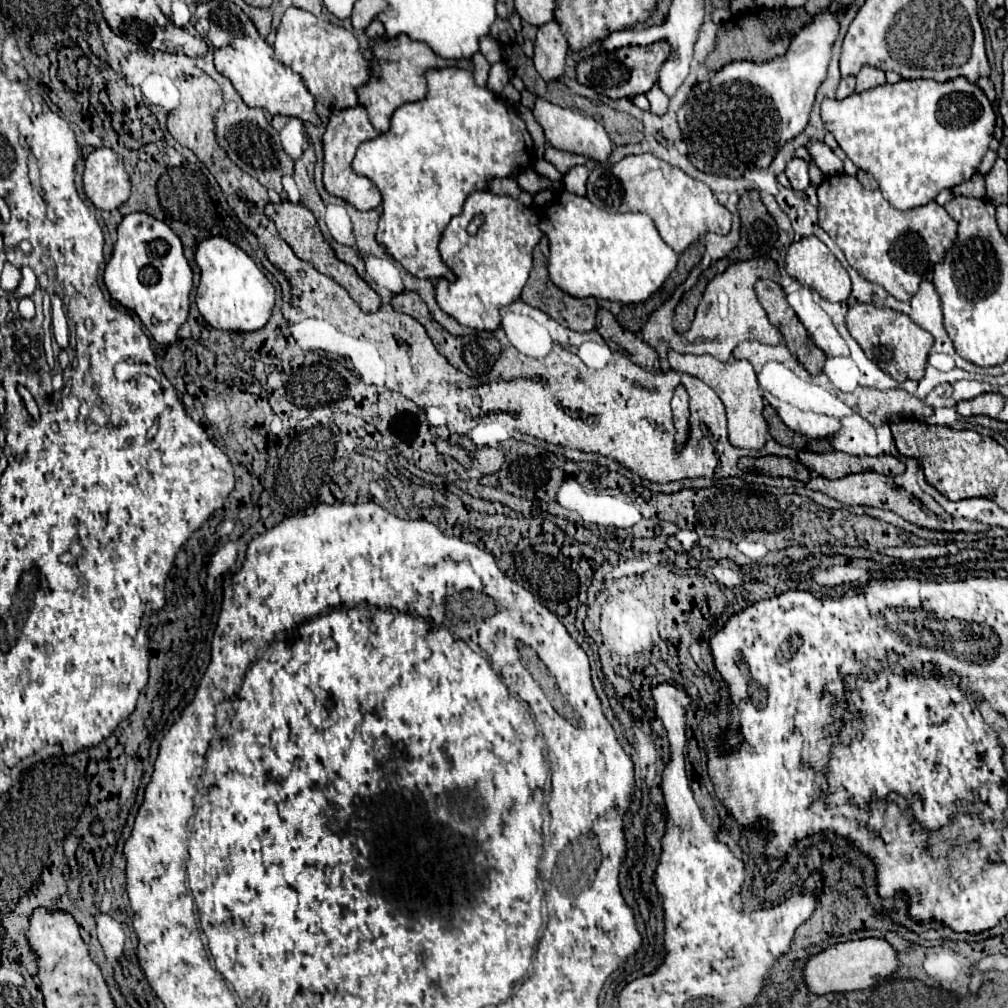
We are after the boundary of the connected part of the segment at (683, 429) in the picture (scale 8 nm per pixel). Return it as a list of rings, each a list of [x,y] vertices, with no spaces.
[[[678,387],[674,391],[672,397],[672,413],[674,413],[674,439],[676,439],[676,453],[680,453],[680,449],[684,447],[686,439],[688,439],[688,417],[690,417],[690,409],[688,409],[688,393],[684,387]]]

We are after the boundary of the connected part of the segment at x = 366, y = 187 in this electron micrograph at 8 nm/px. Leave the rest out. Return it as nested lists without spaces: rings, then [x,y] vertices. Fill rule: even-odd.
[[[362,105],[356,107],[348,107],[348,109],[332,109],[330,113],[330,121],[326,127],[326,133],[323,135],[323,183],[326,191],[330,195],[336,195],[344,201],[348,201],[350,205],[354,205],[360,211],[368,211],[368,209],[376,209],[382,201],[380,191],[376,189],[376,185],[362,175],[356,175],[350,167],[354,153],[358,149],[358,145],[362,141],[368,139],[376,139],[380,133],[374,129],[374,125],[368,121],[366,109]]]

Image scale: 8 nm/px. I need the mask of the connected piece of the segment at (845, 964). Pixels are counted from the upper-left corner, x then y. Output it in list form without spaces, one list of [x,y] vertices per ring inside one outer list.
[[[862,937],[846,943],[836,943],[824,949],[818,955],[812,955],[804,969],[806,985],[812,993],[840,993],[840,991],[858,991],[882,983],[900,967],[896,949],[882,937]]]

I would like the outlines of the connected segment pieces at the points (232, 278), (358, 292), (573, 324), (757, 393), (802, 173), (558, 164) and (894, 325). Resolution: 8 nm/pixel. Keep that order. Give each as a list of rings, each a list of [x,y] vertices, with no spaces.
[[[210,237],[196,249],[196,263],[202,269],[196,293],[196,305],[202,317],[222,331],[258,331],[272,317],[276,305],[276,289],[256,267],[256,263],[224,237]]]
[[[284,201],[284,203],[278,203],[278,205],[276,205],[276,203],[268,203],[268,205],[266,205],[266,217],[274,221],[274,225],[276,225],[280,237],[294,249],[294,253],[296,253],[300,259],[312,263],[318,273],[322,273],[322,275],[334,279],[336,283],[340,283],[340,285],[350,293],[350,297],[360,305],[362,311],[374,313],[374,311],[380,309],[380,303],[382,303],[382,301],[380,301],[380,295],[378,295],[374,289],[370,289],[370,285],[356,273],[356,269],[354,269],[352,265],[346,265],[346,263],[342,263],[342,261],[336,257],[334,249],[332,249],[332,247],[328,245],[328,241],[322,237],[322,233],[320,233],[320,229],[318,229],[318,223],[316,223],[316,219],[314,219],[314,215],[312,215],[310,209],[306,209],[304,205],[294,205],[294,203],[290,203],[290,201]]]
[[[542,237],[540,243],[536,245],[534,253],[532,253],[532,273],[530,273],[530,279],[528,279],[528,285],[524,285],[522,289],[522,301],[532,305],[532,307],[538,307],[540,311],[548,313],[552,319],[556,319],[560,325],[572,329],[572,331],[578,331],[578,333],[584,333],[584,331],[592,331],[594,325],[596,325],[596,311],[598,311],[598,303],[594,297],[586,297],[586,299],[576,299],[568,293],[564,293],[562,289],[558,289],[550,277],[548,277],[548,267],[546,267],[546,261],[548,261],[548,239]]]
[[[668,351],[668,363],[674,371],[684,371],[702,379],[722,399],[722,403],[726,405],[726,415],[728,415],[728,437],[734,447],[746,447],[746,449],[764,447],[766,433],[768,433],[768,423],[762,417],[764,397],[762,397],[756,373],[748,361],[730,359],[722,363],[712,355],[682,355],[676,351]]]
[[[794,157],[786,165],[786,177],[790,179],[794,191],[804,191],[810,185],[810,181],[808,181],[808,163],[804,159]]]
[[[546,147],[546,155],[544,155],[544,157],[546,157],[562,175],[566,175],[572,167],[586,163],[586,157],[574,155],[574,153],[566,153],[566,151],[560,151],[560,149],[554,149],[554,147]]]
[[[858,303],[848,309],[846,327],[850,335],[858,341],[862,351],[870,361],[874,361],[882,371],[890,373],[896,381],[904,379],[922,379],[924,369],[928,363],[928,353],[934,345],[932,335],[916,325],[906,313],[888,309],[888,307],[874,307]]]

